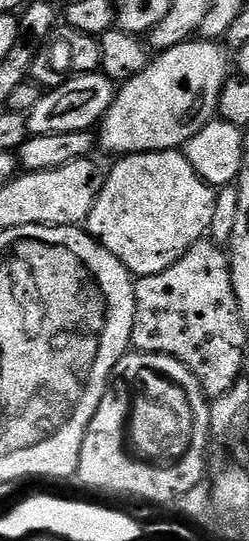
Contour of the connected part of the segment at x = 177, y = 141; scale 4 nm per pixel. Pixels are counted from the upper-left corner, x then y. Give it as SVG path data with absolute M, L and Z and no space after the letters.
M192 40L156 53L141 73L118 87L113 104L97 127L98 149L108 150L114 156L122 156L186 147L189 139L197 136L197 132L201 132L201 128L205 128L205 124L216 117L219 96L229 77L229 54L227 58L226 52L228 53L218 41Z

